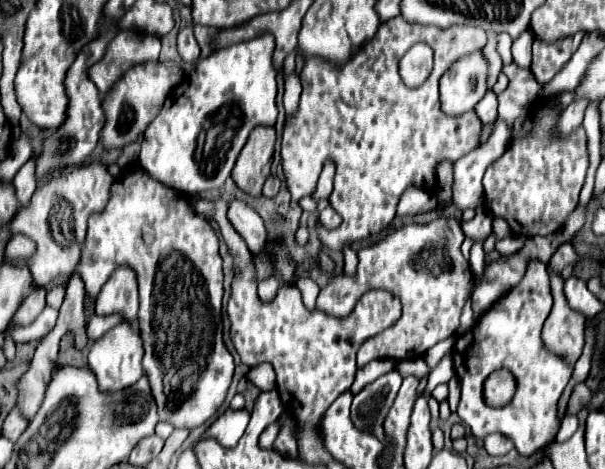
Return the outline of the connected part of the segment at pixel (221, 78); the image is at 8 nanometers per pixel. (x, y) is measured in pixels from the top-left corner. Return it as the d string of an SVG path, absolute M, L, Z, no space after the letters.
M263 33L197 61L195 69L173 89L161 113L147 127L139 165L153 179L185 195L223 187L251 129L255 125L275 125L277 73L271 63L273 49L275 37Z

